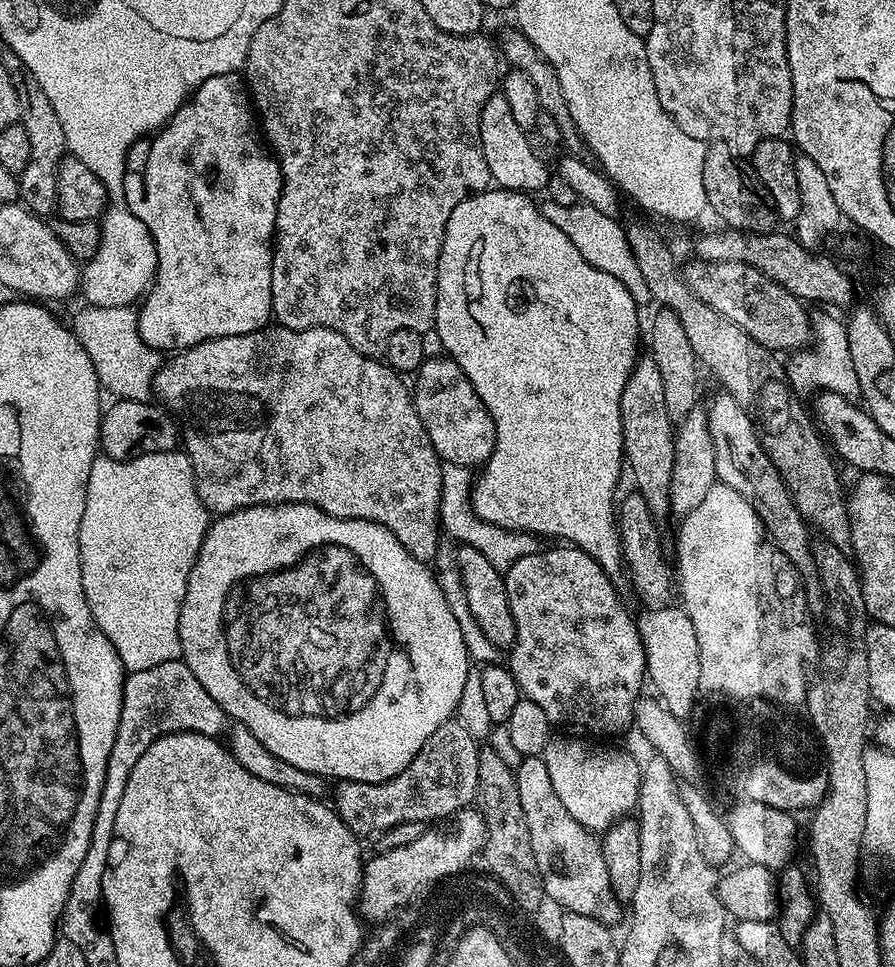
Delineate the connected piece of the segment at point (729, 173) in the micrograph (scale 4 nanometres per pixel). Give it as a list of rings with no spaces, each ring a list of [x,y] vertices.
[[[708,144],[706,158],[702,162],[702,186],[706,186],[709,209],[725,220],[729,229],[737,232],[763,234],[777,227],[778,217],[774,198],[762,186],[758,174],[747,159],[741,158],[725,144]]]

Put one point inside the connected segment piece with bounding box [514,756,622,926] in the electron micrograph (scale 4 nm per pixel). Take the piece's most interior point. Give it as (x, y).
(569, 857)

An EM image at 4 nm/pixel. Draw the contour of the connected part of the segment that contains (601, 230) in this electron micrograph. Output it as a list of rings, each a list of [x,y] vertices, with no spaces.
[[[548,202],[543,205],[542,211],[545,218],[554,222],[554,226],[558,226],[558,230],[562,230],[562,234],[566,234],[566,238],[570,238],[570,242],[574,242],[574,246],[578,246],[578,254],[582,254],[582,258],[586,258],[586,262],[590,262],[590,266],[594,266],[598,270],[606,270],[606,274],[621,277],[626,290],[630,290],[637,305],[645,306],[644,304],[653,303],[650,289],[646,286],[642,271],[638,268],[628,244],[625,225],[619,224],[615,215],[607,216],[602,214],[602,210],[594,210],[580,202],[574,206],[558,206]]]

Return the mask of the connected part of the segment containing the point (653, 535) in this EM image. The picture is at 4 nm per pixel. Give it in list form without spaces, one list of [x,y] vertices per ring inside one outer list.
[[[635,490],[629,491],[628,497],[621,499],[616,513],[616,523],[620,529],[620,545],[624,555],[626,580],[632,583],[636,596],[644,606],[664,606],[674,596],[674,572],[664,561],[664,548],[660,545],[660,528],[657,517],[648,508],[646,498]]]

